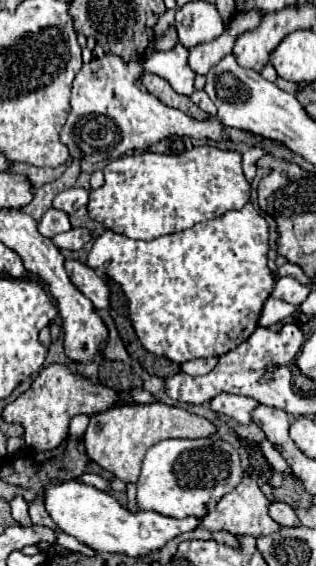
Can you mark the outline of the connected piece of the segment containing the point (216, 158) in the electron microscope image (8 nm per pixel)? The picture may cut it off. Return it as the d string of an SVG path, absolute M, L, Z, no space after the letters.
M198 146L182 154L122 156L104 168L104 186L90 192L88 216L108 230L136 240L154 240L182 232L198 222L242 210L250 200L250 182L242 172L238 150Z

